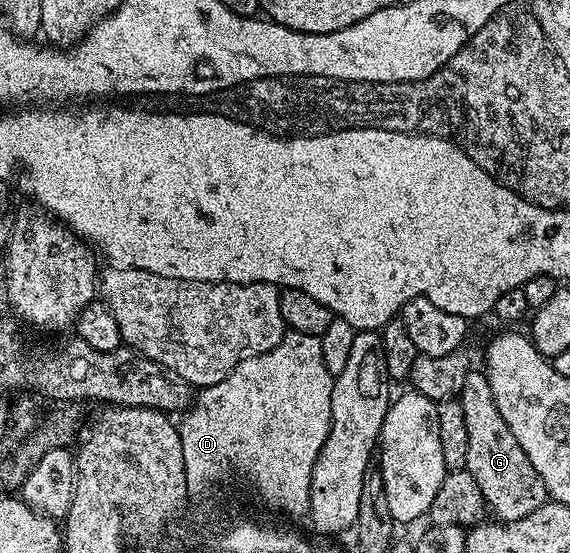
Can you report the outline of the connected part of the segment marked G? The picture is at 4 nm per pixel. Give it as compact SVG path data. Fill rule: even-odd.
M472 369L465 377L465 385L461 385L457 398L465 413L465 429L469 432L469 453L465 469L477 481L490 514L492 511L496 520L505 523L529 517L529 513L548 502L547 490L541 477L537 477L537 469L533 469L529 457L525 457L525 449L521 449L509 425L505 425L505 417L497 413L493 389L489 389L486 374L482 370Z

